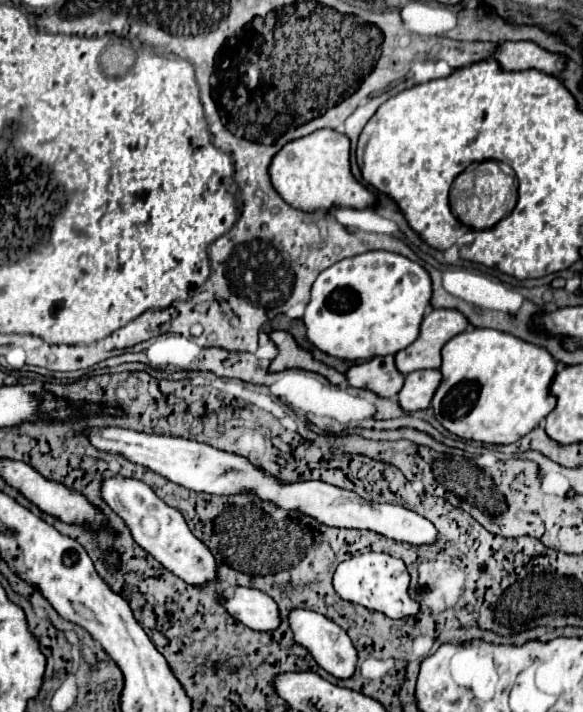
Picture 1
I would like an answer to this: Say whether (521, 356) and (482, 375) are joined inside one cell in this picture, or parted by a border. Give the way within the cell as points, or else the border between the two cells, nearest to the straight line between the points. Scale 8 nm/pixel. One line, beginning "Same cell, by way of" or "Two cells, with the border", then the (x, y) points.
Same cell, by way of (500, 355)

